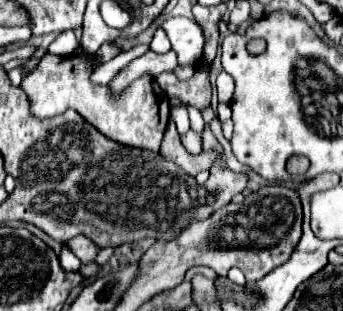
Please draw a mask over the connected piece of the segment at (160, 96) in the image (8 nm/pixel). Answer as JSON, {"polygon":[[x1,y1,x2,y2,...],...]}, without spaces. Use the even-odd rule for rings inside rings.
{"polygon":[[45,54,39,62,39,66,25,76,21,88,25,90,27,98,29,98,29,110,31,116,35,118,53,118,57,114,63,114,65,110,77,110,89,124,93,124,101,134,105,134,107,138,115,140,117,144,129,146,129,148,141,148,141,150,153,150,159,152,161,140,163,140,163,132,167,128,169,122,169,104,167,104,167,96,165,92,159,88,157,82,153,82,151,76,143,76,139,80,135,80,119,98,111,98,107,86,95,86,89,82,89,74,91,68,85,68,85,60,77,60,77,56,53,56,53,54]]}

